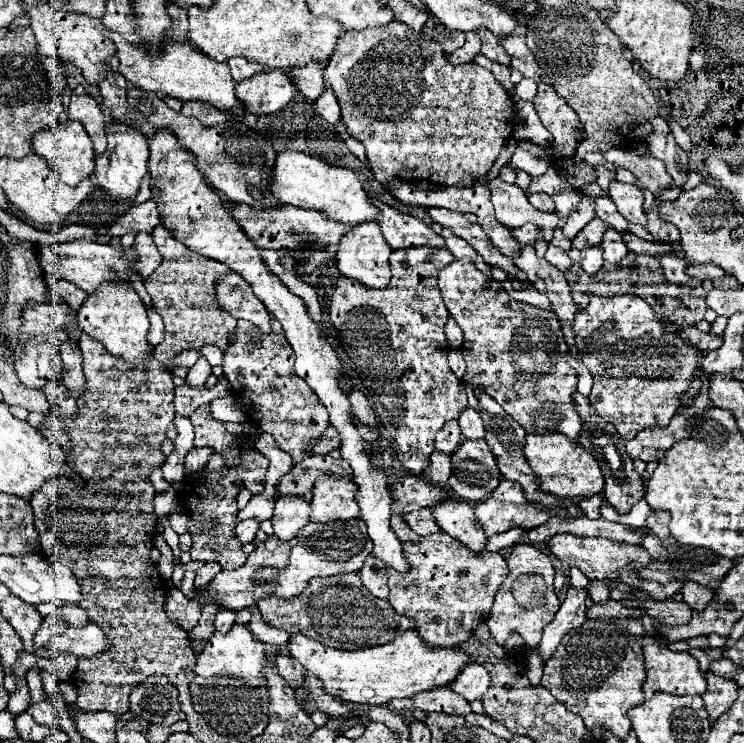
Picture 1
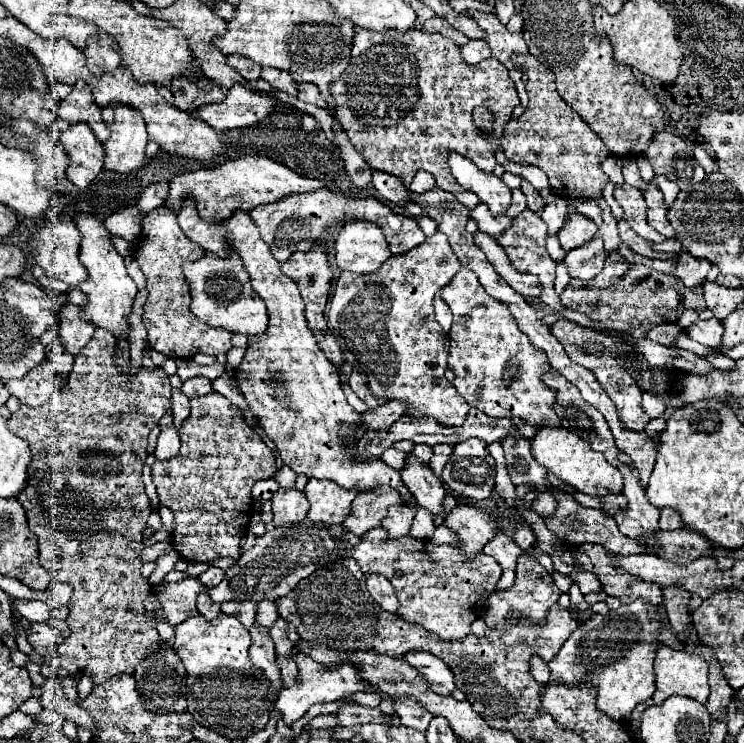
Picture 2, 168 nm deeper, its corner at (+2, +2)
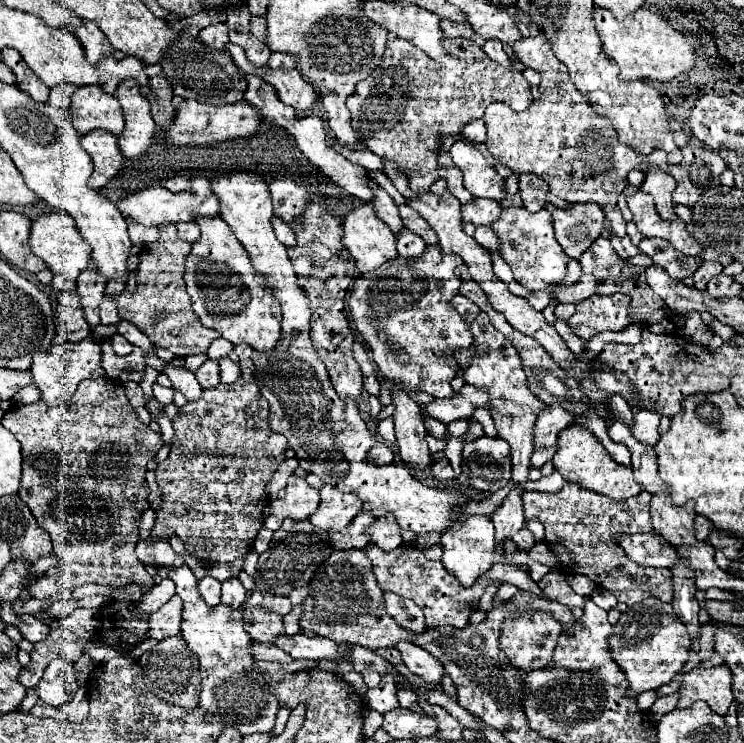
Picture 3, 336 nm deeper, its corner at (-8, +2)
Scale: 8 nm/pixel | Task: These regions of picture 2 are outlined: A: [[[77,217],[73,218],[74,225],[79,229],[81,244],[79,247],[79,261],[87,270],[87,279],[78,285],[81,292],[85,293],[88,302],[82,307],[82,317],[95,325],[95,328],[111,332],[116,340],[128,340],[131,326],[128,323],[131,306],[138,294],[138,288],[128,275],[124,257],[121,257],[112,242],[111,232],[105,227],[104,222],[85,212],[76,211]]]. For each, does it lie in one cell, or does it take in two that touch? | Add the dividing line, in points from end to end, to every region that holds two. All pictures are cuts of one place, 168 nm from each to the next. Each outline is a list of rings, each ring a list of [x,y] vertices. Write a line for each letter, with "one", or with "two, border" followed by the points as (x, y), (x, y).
A: one

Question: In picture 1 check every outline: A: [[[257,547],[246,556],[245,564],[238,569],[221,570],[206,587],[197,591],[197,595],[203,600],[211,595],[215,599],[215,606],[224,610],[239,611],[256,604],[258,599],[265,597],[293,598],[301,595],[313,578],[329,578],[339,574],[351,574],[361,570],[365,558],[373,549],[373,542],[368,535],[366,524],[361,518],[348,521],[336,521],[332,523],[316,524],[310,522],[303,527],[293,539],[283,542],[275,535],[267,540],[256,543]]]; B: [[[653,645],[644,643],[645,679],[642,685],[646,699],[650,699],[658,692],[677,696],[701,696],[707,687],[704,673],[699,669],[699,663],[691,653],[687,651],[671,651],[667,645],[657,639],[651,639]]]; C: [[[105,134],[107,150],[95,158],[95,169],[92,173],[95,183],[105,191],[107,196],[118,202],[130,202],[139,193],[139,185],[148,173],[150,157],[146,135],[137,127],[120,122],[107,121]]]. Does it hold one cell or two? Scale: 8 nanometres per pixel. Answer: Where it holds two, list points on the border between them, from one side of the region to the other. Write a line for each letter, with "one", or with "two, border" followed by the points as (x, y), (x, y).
A: one
B: one
C: one

